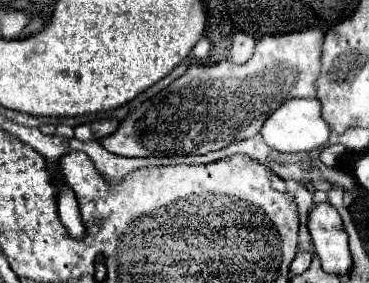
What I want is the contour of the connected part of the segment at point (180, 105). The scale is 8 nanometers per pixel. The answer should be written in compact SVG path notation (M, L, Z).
M306 29L306 31L296 31L296 33L284 33L284 35L266 35L258 41L256 45L256 51L252 55L250 61L246 61L244 65L236 65L232 61L220 61L220 63L214 63L214 65L190 65L188 71L176 79L172 85L168 85L164 91L160 91L158 95L142 101L142 103L136 103L134 109L120 121L118 129L110 135L110 137L104 137L100 139L100 145L104 149L108 149L110 153L114 155L122 155L122 157L158 157L158 155L166 155L166 157L172 157L172 155L204 155L204 153L210 153L210 151L218 151L234 141L242 141L242 139L250 139L252 135L256 135L260 131L260 127L264 125L264 121L270 117L270 113L274 113L274 109L278 109L282 103L286 103L288 99L294 99L294 97L316 97L316 79L320 75L320 61L322 61L322 43L324 43L324 31L320 29Z

